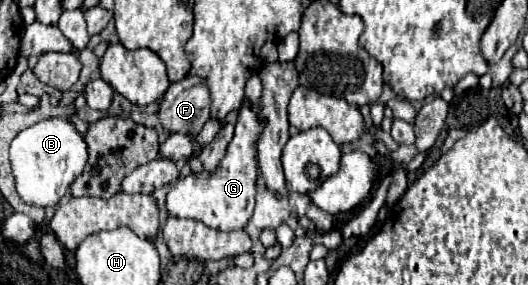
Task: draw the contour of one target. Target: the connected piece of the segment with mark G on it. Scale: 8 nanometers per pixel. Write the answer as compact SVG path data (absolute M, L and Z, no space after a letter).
M245 102L239 110L237 124L235 124L235 136L227 146L227 152L215 172L201 172L201 174L189 174L183 180L177 180L173 190L167 194L167 210L171 216L177 218L193 218L201 220L205 226L231 232L231 230L243 230L247 222L253 216L255 208L255 182L259 176L257 160L255 160L255 146L257 138L263 132L265 120L259 120L259 108L253 108L251 102Z

